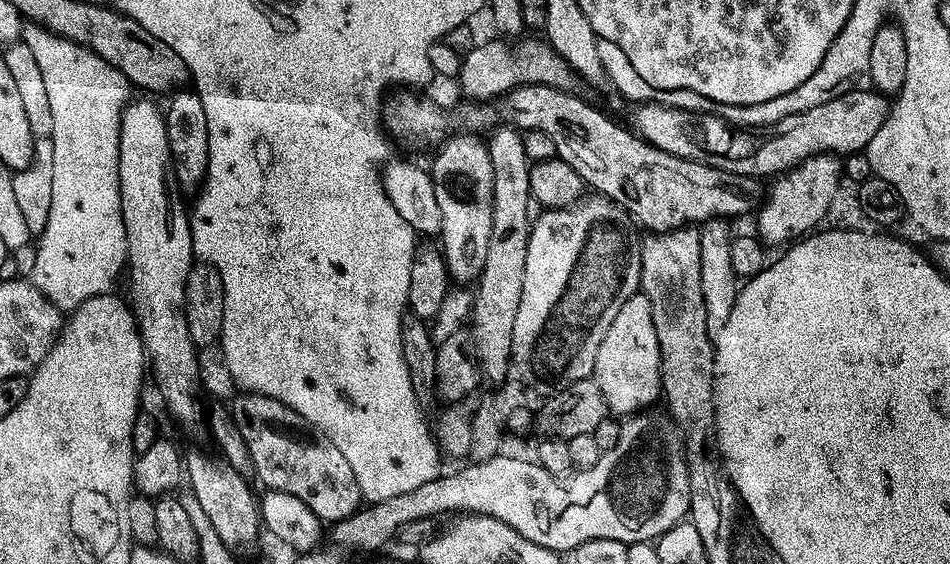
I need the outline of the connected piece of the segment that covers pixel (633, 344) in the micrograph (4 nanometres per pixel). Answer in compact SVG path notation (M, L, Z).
M635 292L618 312L618 318L614 318L598 352L594 379L606 398L609 413L620 418L651 409L655 405L652 403L661 399L660 342L654 328L650 298L646 298L644 292Z

